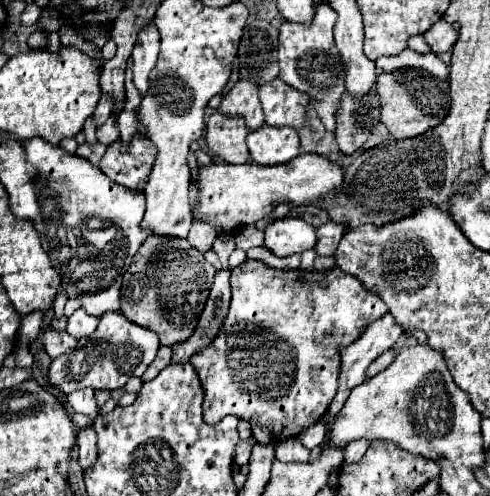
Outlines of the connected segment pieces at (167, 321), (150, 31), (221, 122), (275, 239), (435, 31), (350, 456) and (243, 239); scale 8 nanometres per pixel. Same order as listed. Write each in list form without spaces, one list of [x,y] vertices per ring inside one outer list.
[[[151,235],[135,253],[129,271],[123,275],[121,313],[141,327],[153,329],[161,345],[185,341],[205,305],[213,283],[215,267],[205,261],[203,253],[189,245],[187,239],[169,235]]]
[[[149,23],[139,31],[131,57],[133,57],[133,83],[137,91],[145,97],[149,89],[149,73],[159,57],[159,33],[153,23]]]
[[[213,111],[207,121],[205,139],[209,151],[217,159],[225,163],[247,163],[249,161],[249,153],[245,145],[247,133],[249,129],[243,117],[239,115],[231,117],[221,111]]]
[[[285,217],[271,221],[265,229],[265,247],[277,257],[289,257],[313,249],[317,243],[317,231],[311,223],[299,217]]]
[[[445,19],[437,21],[433,27],[429,27],[425,33],[423,33],[425,41],[429,41],[429,47],[433,53],[445,53],[453,47],[453,43],[457,41],[457,33],[453,29],[451,23],[447,23]]]
[[[357,441],[353,445],[347,445],[345,447],[345,457],[343,457],[343,463],[357,463],[361,461],[361,457],[365,455],[369,443],[367,441]]]
[[[245,225],[237,235],[235,235],[235,243],[239,249],[247,251],[251,247],[259,247],[263,245],[263,231],[259,231],[255,225]]]

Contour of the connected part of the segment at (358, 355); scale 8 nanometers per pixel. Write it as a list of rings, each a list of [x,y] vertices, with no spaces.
[[[387,313],[381,319],[373,321],[365,329],[365,333],[353,345],[349,345],[345,349],[343,359],[341,359],[339,389],[337,389],[335,399],[329,405],[327,427],[329,427],[329,421],[333,421],[333,417],[341,411],[341,407],[347,401],[351,389],[355,385],[359,385],[361,381],[365,381],[365,371],[367,371],[369,363],[375,357],[379,357],[383,351],[391,349],[401,333],[403,333],[401,325],[397,325],[397,321],[393,321],[393,317]]]

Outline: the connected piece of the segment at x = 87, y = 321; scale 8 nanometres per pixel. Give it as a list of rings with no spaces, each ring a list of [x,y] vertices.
[[[77,309],[67,321],[67,333],[81,339],[81,337],[87,337],[89,333],[93,333],[97,323],[99,323],[99,317],[87,315],[83,309]]]

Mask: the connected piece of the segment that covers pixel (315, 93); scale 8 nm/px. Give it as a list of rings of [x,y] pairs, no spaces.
[[[325,3],[315,5],[315,15],[311,23],[291,23],[285,21],[279,29],[279,79],[287,85],[301,89],[311,95],[311,103],[317,107],[317,115],[323,119],[329,131],[335,131],[335,109],[337,99],[345,93],[345,65],[333,41],[333,25],[337,13]]]

